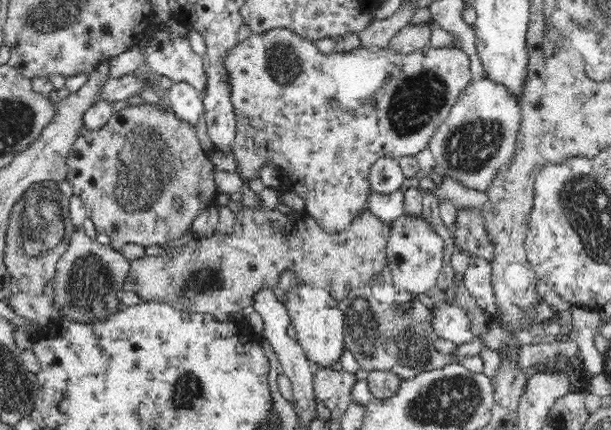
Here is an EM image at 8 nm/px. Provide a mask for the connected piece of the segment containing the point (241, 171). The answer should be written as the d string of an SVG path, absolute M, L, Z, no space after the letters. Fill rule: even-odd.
M277 27L261 34L252 33L247 40L238 42L237 46L233 46L227 52L223 65L229 75L232 104L237 117L236 135L231 146L231 152L237 159L237 173L244 182L247 182L259 175L260 170L269 164L278 168L287 180L291 180L293 190L304 200L305 212L330 232L342 231L350 225L355 216L367 209L367 195L372 190L369 175L375 162L383 157L398 160L402 156L416 156L421 150L427 149L435 129L445 120L446 115L449 114L460 96L461 90L473 80L472 65L469 62L468 54L457 46L442 48L427 46L409 54L397 53L388 47L370 49L359 46L347 52L332 51L329 54L323 54L321 50L317 49L317 41L303 38L296 31L285 27Z

